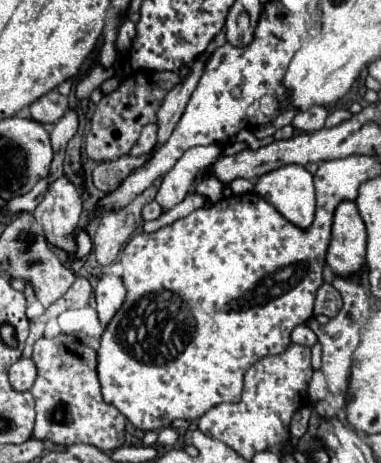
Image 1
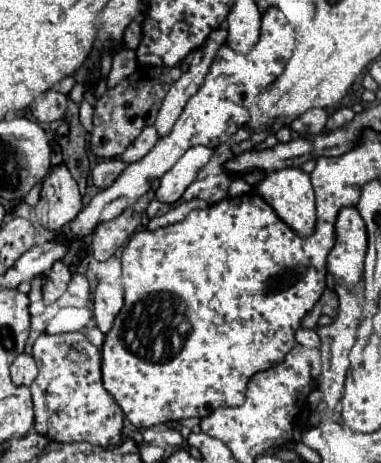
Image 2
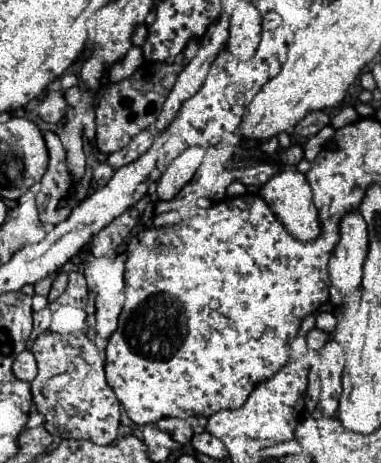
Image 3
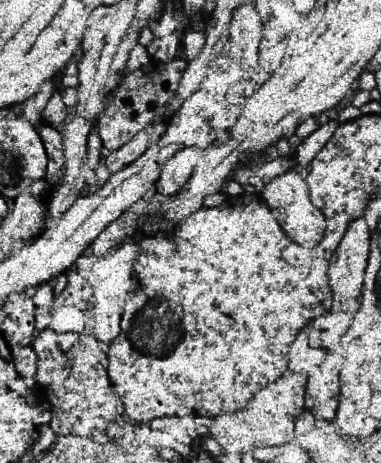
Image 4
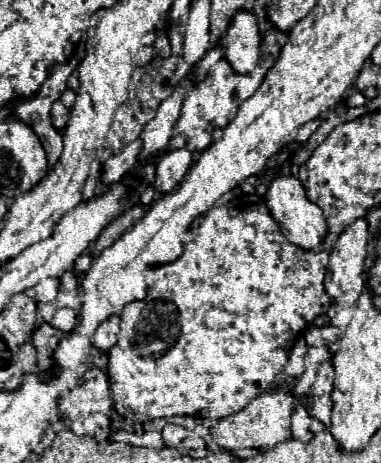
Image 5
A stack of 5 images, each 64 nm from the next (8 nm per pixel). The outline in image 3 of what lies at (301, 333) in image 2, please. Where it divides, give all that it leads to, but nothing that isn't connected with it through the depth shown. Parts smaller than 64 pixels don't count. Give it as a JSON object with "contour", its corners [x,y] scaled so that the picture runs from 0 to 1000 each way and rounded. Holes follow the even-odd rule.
{"contour":[[[824,708],[824,713],[814,713],[808,717],[808,726],[803,726],[803,739],[808,739],[808,752],[819,752],[819,756],[835,756],[835,752],[845,752],[845,743],[861,734],[861,717],[850,717],[850,713],[835,713],[835,708]]]}

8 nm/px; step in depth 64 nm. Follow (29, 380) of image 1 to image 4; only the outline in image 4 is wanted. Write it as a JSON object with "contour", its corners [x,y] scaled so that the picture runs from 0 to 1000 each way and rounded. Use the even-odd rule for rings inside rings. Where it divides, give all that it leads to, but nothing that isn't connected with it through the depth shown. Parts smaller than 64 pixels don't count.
{"contour":[[[79,747],[52,752],[52,760],[42,765],[42,799],[58,816],[89,816],[89,808],[94,808],[94,765]]]}

